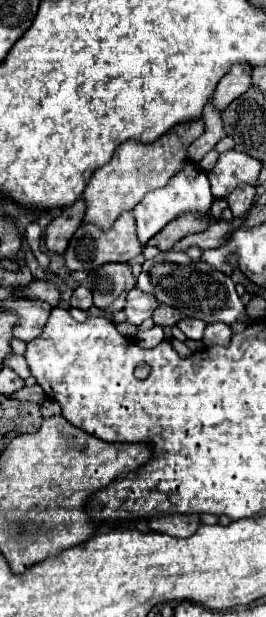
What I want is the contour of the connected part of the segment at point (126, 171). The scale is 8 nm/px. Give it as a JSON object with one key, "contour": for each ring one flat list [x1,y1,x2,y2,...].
{"contour":[[197,118,197,120,189,120,189,122,173,126,171,132,165,132,159,140,151,142,149,146,133,142,133,140,121,144,115,150,111,162,101,166,93,174,89,186,83,194,83,198,87,202,85,222,97,224,99,228,107,230,113,226,113,222,119,218,119,214,123,210,133,210,147,192,165,186,171,176,181,172,181,168,187,162,189,144,195,138,199,138,203,134,203,130,205,130,205,122,203,122,203,118]]}

